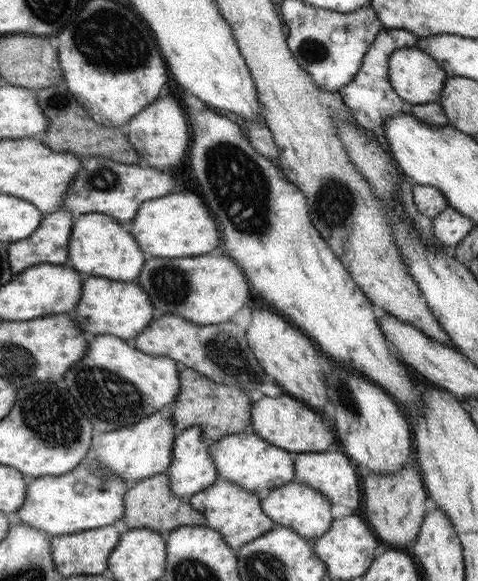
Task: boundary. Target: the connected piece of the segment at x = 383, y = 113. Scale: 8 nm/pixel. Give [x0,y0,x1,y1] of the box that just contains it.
[338,27,419,131]

